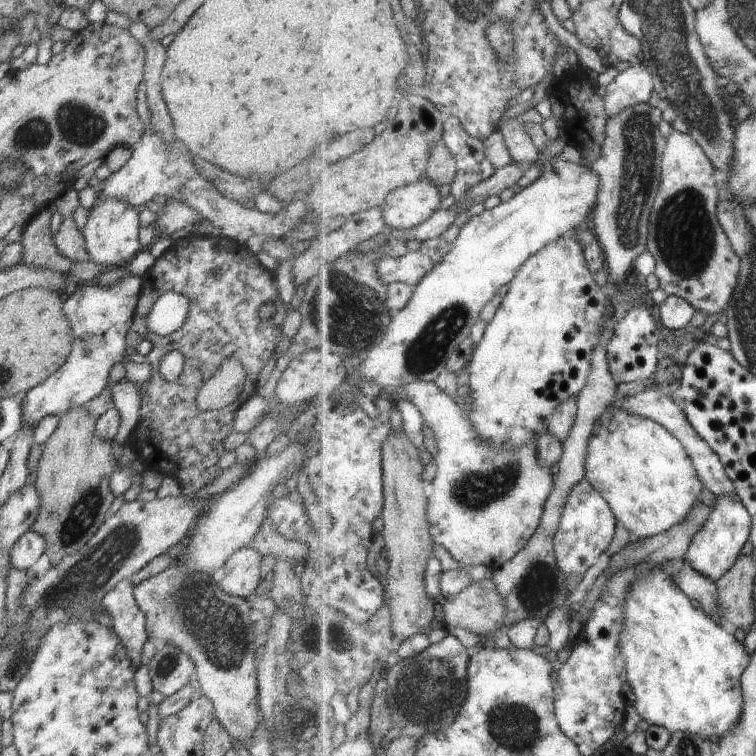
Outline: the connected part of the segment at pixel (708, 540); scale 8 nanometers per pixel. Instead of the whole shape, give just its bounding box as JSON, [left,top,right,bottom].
[687,495,754,582]

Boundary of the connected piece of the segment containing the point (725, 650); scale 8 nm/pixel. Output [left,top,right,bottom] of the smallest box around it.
[620,567,751,742]

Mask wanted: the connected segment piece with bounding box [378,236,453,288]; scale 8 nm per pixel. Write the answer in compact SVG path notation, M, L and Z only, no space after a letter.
M442 236L422 244L420 250L410 251L401 258L384 255L378 264L379 276L386 285L402 282L415 288L452 247L453 243L445 242Z

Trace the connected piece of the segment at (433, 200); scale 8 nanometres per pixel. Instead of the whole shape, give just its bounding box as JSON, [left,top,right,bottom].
[382,179,440,231]

